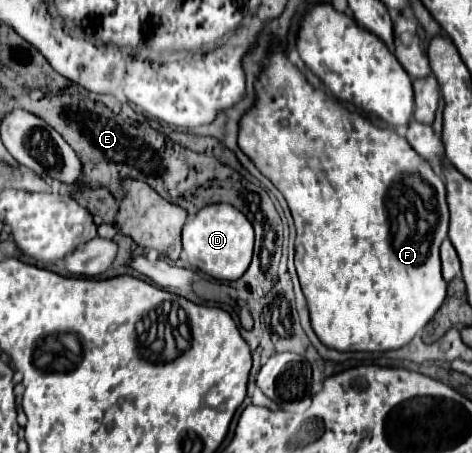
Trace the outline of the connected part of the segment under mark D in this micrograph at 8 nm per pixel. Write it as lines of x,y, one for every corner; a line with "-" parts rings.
208,205
200,209
190,223
184,225
182,245
192,267
220,281
236,281
242,277
242,273
246,273
252,261
254,229
250,221
232,205

